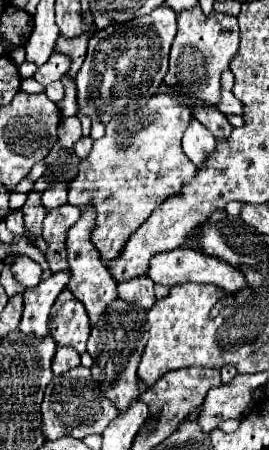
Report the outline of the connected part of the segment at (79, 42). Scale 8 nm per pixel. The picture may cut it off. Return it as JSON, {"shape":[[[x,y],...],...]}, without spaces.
{"shape":[[[92,30],[80,34],[80,38],[62,38],[62,34],[60,34],[58,40],[56,40],[54,50],[70,58],[70,70],[68,70],[66,76],[70,76],[72,80],[76,78],[76,70],[80,70],[80,66],[82,66],[82,62],[84,62],[84,50],[86,50],[88,38],[90,38],[92,34],[94,34]]]}

